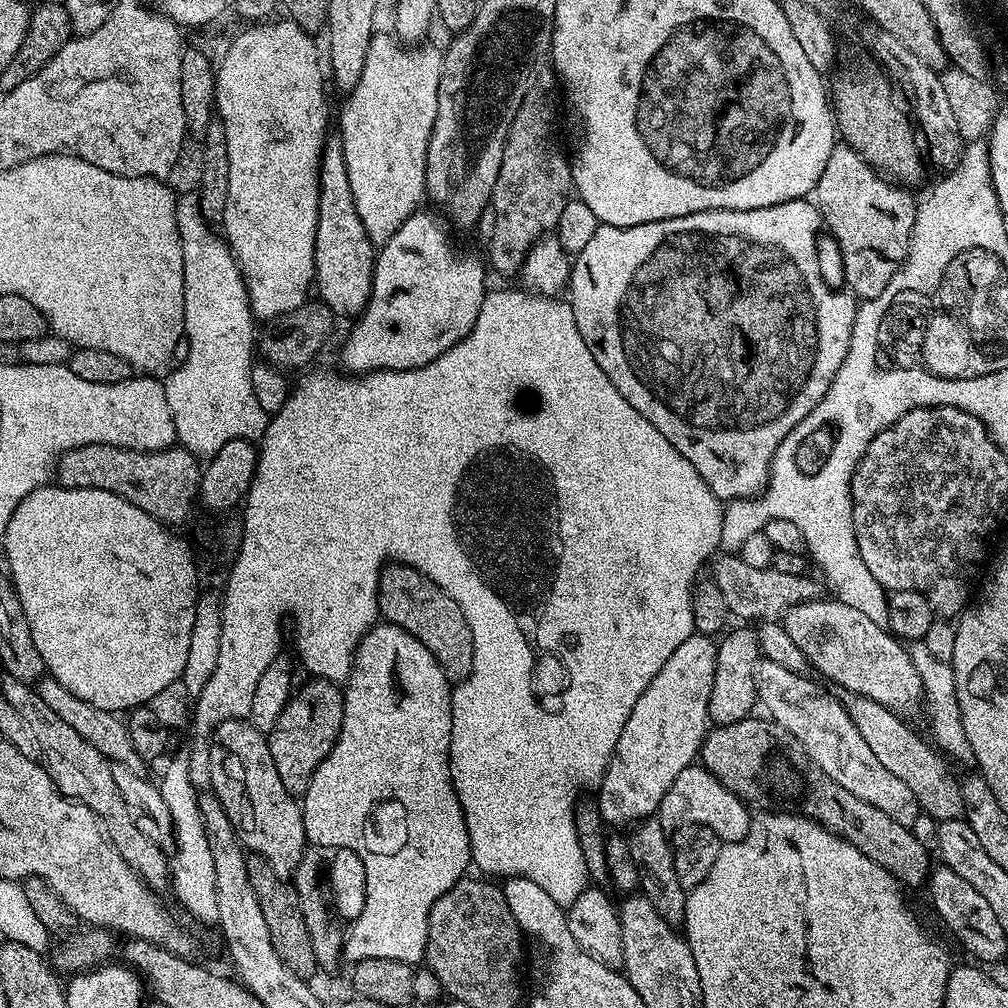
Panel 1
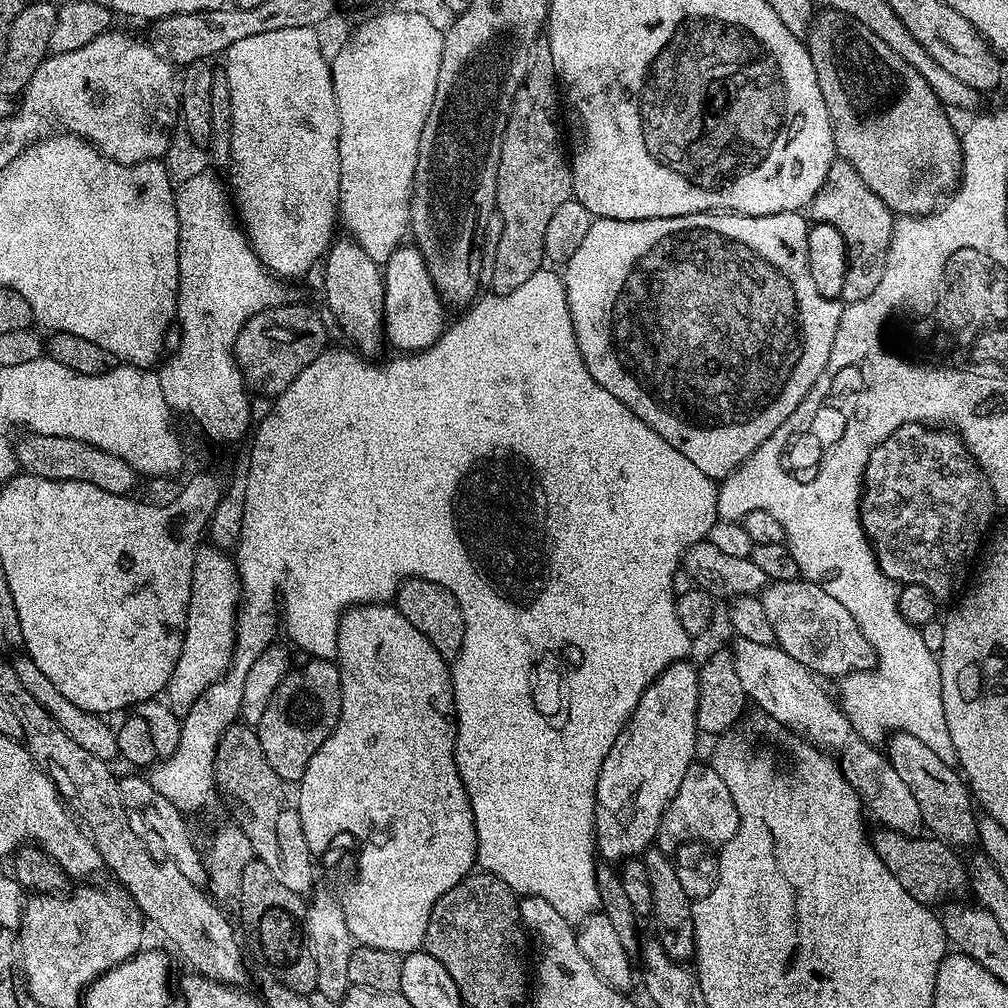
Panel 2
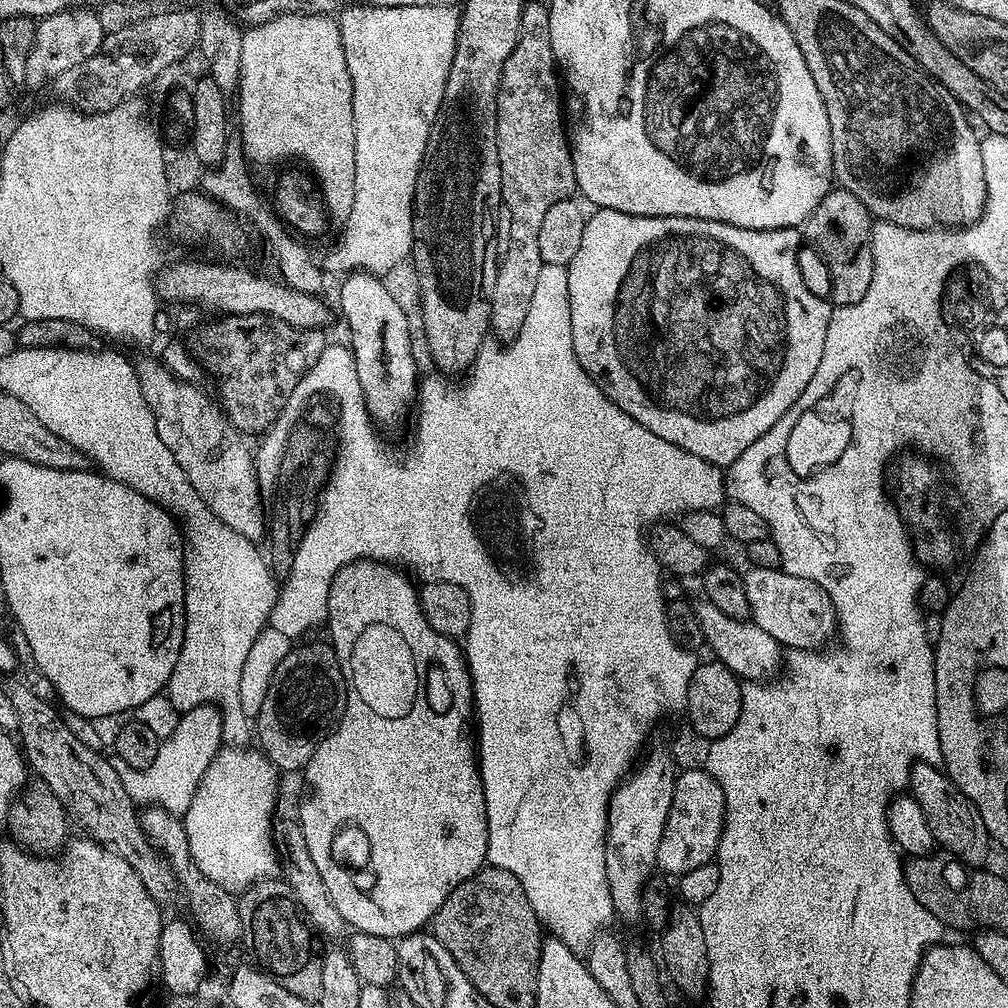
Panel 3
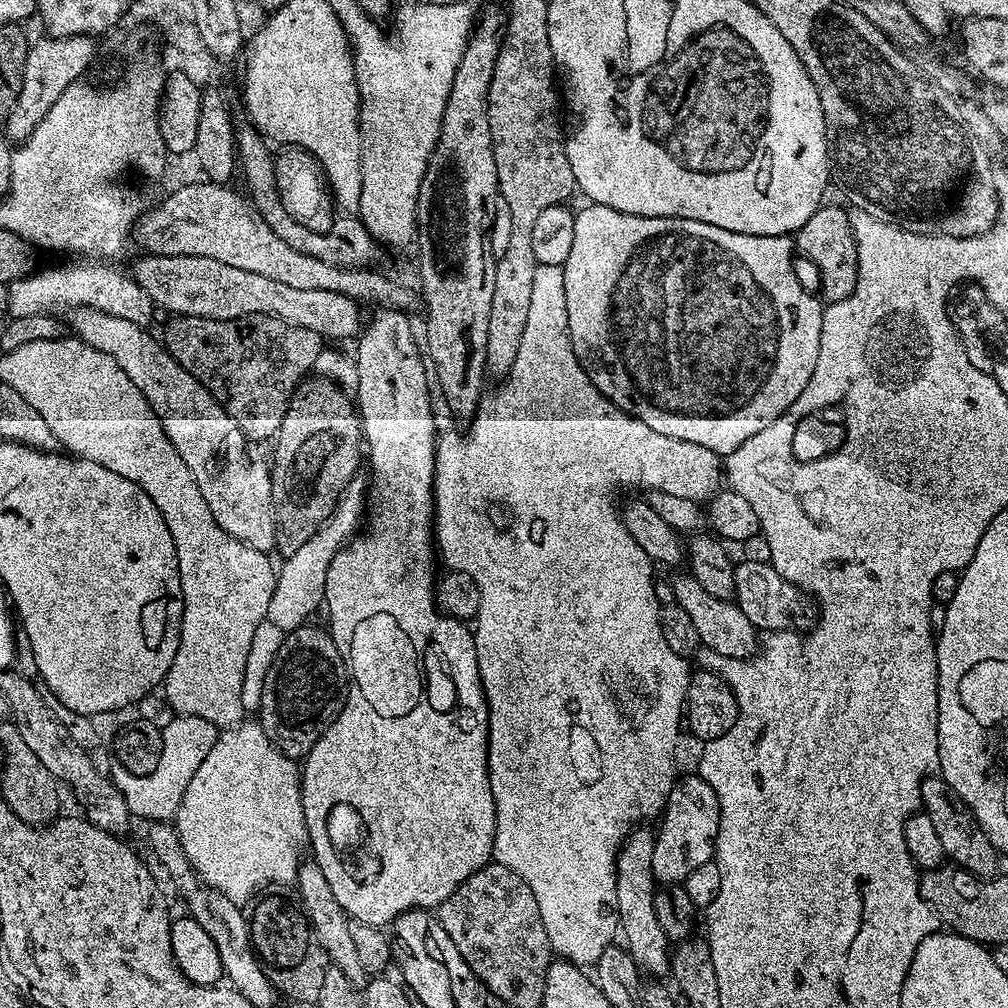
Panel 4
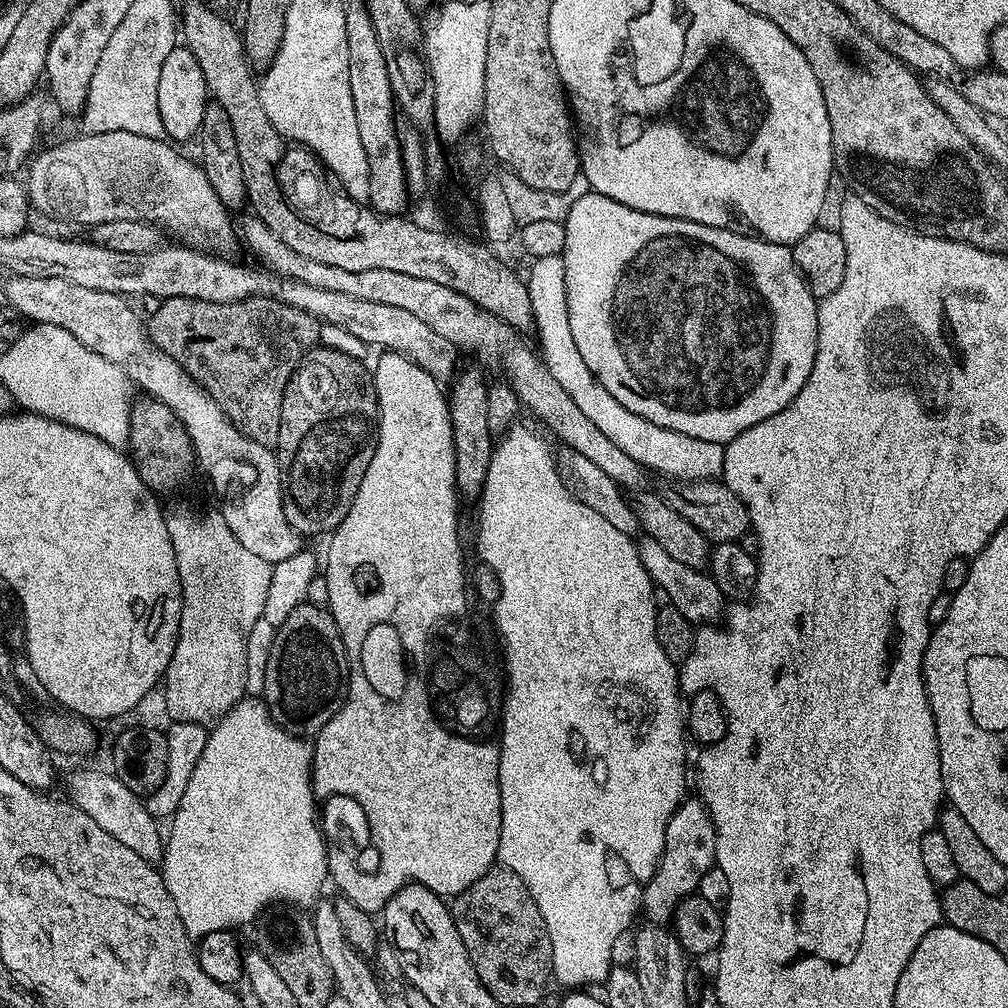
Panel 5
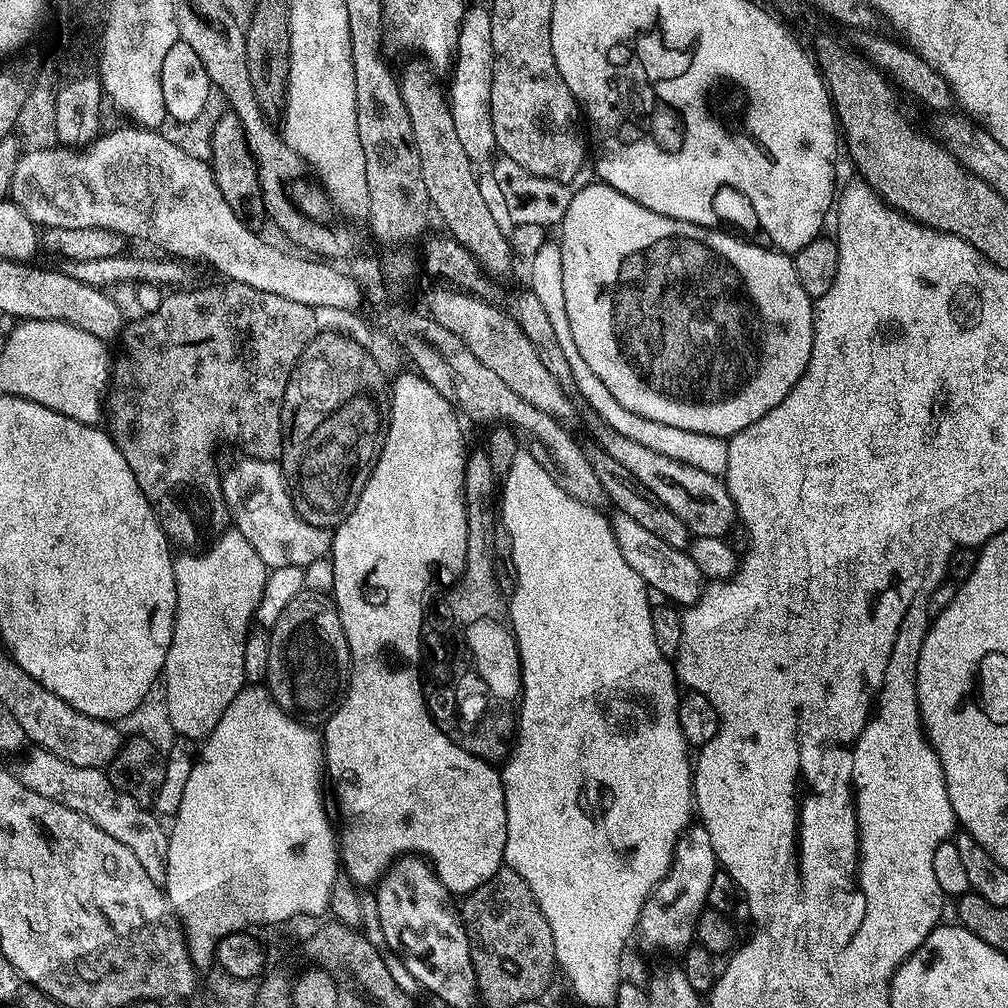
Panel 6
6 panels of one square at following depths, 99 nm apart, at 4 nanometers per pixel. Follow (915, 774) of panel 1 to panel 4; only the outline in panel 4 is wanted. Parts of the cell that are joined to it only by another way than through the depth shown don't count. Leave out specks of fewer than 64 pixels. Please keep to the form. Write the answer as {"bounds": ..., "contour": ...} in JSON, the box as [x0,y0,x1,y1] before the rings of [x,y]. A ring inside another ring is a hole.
{"bounds":[920,774,1002,878],"contour":[[[933,774],[921,782],[920,803],[922,811],[930,818],[930,823],[942,841],[945,857],[957,869],[981,878],[992,878],[997,875],[996,867],[1002,863],[1001,857],[990,842],[990,838],[986,838],[982,826],[978,826],[978,822],[966,806],[966,802],[962,802],[962,798],[958,798],[958,794],[954,794],[954,790],[950,790],[950,786],[944,781],[943,776]]]}

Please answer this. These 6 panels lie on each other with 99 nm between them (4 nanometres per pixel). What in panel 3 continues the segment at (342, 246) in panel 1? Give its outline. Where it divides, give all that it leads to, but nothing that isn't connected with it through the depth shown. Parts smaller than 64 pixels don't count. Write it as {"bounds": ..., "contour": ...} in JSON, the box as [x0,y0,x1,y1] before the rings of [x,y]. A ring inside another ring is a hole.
{"bounds":[340,270,418,421],"contour":[[[353,270],[340,284],[340,312],[352,335],[350,347],[362,386],[364,405],[373,421],[392,420],[408,403],[413,403],[418,386],[416,356],[412,353],[412,332],[404,308],[392,297],[379,275]]]}

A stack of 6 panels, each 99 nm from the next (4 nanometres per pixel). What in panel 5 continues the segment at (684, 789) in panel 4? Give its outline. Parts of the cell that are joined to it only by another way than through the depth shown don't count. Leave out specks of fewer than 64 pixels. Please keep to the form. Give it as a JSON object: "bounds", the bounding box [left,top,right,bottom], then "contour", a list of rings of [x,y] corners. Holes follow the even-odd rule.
{"bounds":[643,798,716,925],"contour":[[[699,798],[681,800],[666,826],[666,842],[660,865],[656,867],[656,873],[650,878],[650,882],[644,885],[643,915],[648,915],[647,919],[651,923],[667,925],[684,897],[693,895],[699,889],[702,874],[713,868],[715,862],[716,831],[710,810]]]}

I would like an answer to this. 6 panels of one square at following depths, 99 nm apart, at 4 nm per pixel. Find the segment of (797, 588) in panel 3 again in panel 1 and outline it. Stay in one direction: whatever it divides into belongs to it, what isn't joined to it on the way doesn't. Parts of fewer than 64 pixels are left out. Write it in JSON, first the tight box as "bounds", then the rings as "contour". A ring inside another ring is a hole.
{"bounds":[782,598,924,714],"contour":[[[835,598],[812,599],[795,605],[783,617],[782,623],[784,631],[790,634],[790,638],[794,638],[794,646],[802,650],[809,665],[813,669],[817,668],[826,679],[833,680],[838,687],[845,688],[848,694],[870,698],[897,714],[907,714],[916,703],[921,703],[924,687],[912,662],[911,651],[877,621],[866,618],[862,610],[854,610],[854,606],[846,606],[846,602]]]}

